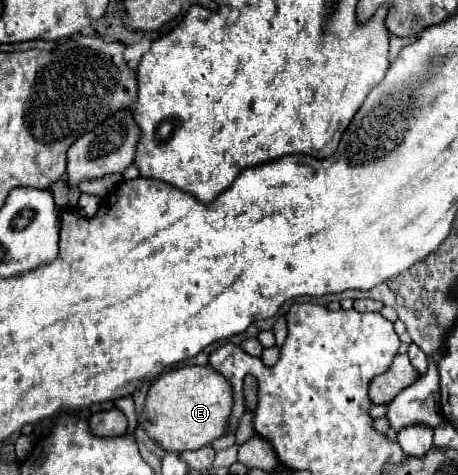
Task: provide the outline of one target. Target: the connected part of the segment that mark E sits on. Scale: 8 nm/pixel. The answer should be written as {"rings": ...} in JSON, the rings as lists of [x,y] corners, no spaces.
{"rings":[[[182,366],[156,378],[146,394],[138,424],[164,452],[196,450],[224,436],[232,410],[230,382],[210,366]]]}

